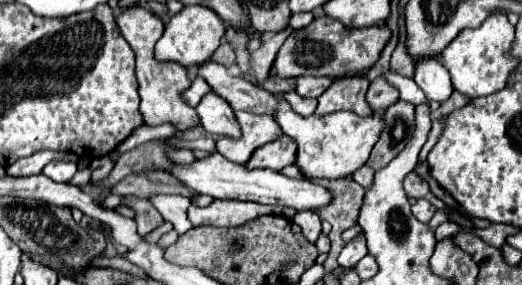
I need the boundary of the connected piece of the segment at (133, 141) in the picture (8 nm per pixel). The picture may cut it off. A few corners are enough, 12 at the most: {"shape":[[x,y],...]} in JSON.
{"shape":[[169,124],[139,126],[125,138],[117,152],[127,152],[147,140],[175,136]]}

